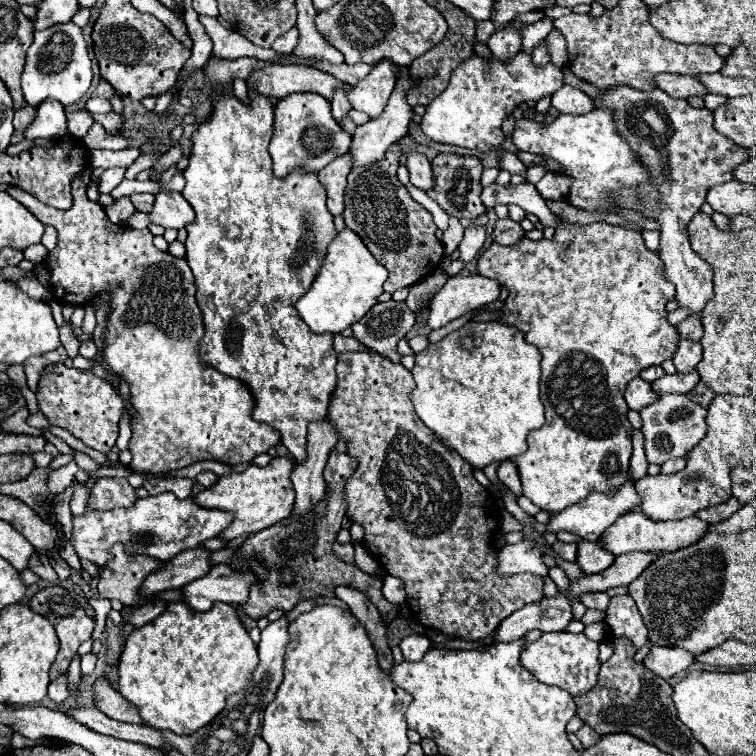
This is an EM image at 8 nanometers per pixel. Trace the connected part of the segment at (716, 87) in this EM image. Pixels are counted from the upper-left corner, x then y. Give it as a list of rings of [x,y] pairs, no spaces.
[[[711,74],[711,76],[695,76],[711,94],[721,94],[721,96],[745,96],[753,90],[755,82],[751,80],[741,80],[741,78],[727,78],[723,74]]]

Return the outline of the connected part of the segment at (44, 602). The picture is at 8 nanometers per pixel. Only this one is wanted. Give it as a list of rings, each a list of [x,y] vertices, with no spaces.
[[[49,586],[45,590],[39,590],[31,600],[29,600],[29,608],[41,616],[45,616],[53,626],[55,626],[55,632],[61,640],[61,650],[57,654],[57,660],[53,662],[51,666],[51,680],[59,678],[61,674],[67,672],[77,648],[81,646],[81,642],[89,640],[91,638],[91,632],[93,632],[93,620],[85,614],[83,606],[61,586]]]

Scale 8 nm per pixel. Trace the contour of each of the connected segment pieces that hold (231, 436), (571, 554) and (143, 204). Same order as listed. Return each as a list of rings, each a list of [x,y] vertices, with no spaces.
[[[87,164],[79,176],[75,176],[71,184],[73,206],[69,210],[57,210],[21,188],[9,186],[7,192],[21,202],[33,216],[37,216],[43,224],[51,224],[57,230],[57,246],[47,254],[45,266],[51,276],[51,284],[55,288],[65,290],[67,294],[97,298],[107,296],[107,326],[103,330],[103,362],[125,382],[131,390],[131,406],[135,414],[131,416],[131,432],[129,452],[133,454],[131,468],[135,472],[169,472],[175,468],[191,466],[199,460],[219,460],[229,466],[251,462],[255,456],[267,452],[271,446],[279,444],[279,432],[271,426],[257,422],[251,418],[253,398],[245,384],[235,382],[233,378],[205,366],[199,358],[199,342],[203,338],[203,318],[201,310],[195,302],[195,282],[193,272],[187,266],[185,258],[175,258],[165,254],[153,246],[153,234],[149,228],[135,230],[129,226],[113,224],[103,206],[91,202],[85,194],[91,166]]]
[[[557,540],[551,548],[553,548],[557,558],[567,560],[567,562],[575,562],[575,556],[577,556],[577,546],[575,544],[563,544],[563,542]]]
[[[149,193],[132,194],[130,196],[136,210],[150,212],[153,208],[155,196]]]

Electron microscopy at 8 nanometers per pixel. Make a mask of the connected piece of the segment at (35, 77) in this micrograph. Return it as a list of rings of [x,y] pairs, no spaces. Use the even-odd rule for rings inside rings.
[[[67,22],[35,32],[35,42],[27,50],[27,62],[21,74],[21,88],[27,104],[37,108],[43,100],[55,98],[63,106],[71,106],[89,90],[89,86],[91,86],[91,60],[87,54],[81,28],[73,22]]]

